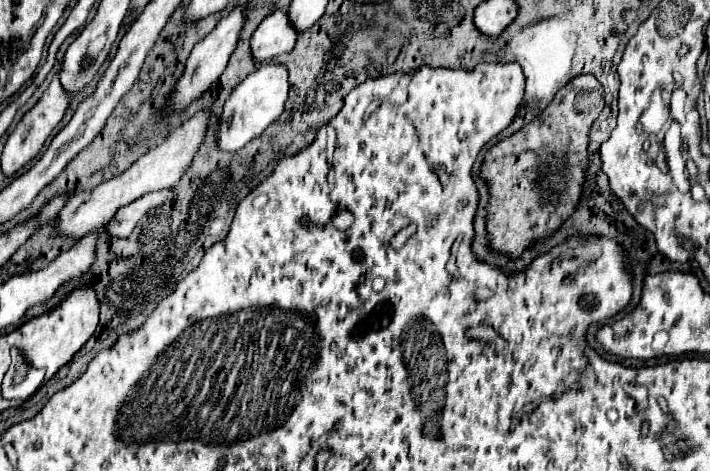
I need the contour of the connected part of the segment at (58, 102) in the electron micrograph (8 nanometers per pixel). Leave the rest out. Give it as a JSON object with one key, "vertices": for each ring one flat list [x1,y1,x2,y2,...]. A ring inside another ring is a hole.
{"vertices":[[55,77,51,81,51,85,47,87,47,91,43,93,43,97,39,99,39,103,27,111,23,115,23,119,19,121,19,125,15,127,15,131,9,135,5,147,3,147,3,155,1,155,1,169,3,169,3,175,7,177,13,177,17,175,43,147,43,143,47,141,47,137,51,135,51,131,57,127,57,123,63,119,65,115,65,109,67,109,67,101,69,97,65,95,61,83,59,83,59,77]]}

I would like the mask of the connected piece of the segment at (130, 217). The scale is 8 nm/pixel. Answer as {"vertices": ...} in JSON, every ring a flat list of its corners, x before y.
{"vertices":[[157,191,157,193,147,193,141,199,133,201,131,205,123,207,117,211,117,215,107,223,107,233,113,237,129,237,133,227,139,223,139,219,153,207,159,207,167,201,171,201,173,193,171,191]]}

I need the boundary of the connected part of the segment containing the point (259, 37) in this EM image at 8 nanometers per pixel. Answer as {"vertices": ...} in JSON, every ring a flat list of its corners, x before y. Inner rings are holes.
{"vertices":[[275,9,271,17,265,17,251,37,253,57,261,63,273,61,279,55,291,51,297,43,299,31,291,25,287,11]]}

